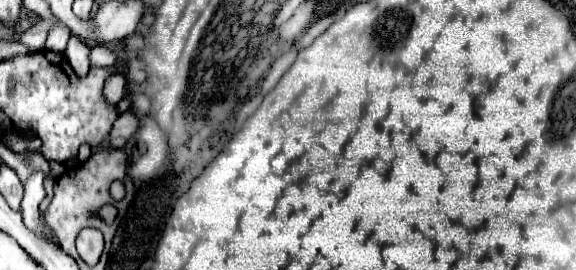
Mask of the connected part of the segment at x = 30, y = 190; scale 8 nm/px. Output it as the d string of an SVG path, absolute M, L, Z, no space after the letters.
M34 172L26 184L24 184L24 200L22 200L22 216L24 216L24 224L42 240L46 242L56 242L52 236L52 230L42 222L40 218L40 202L44 200L46 192L44 192L44 174L42 172Z

